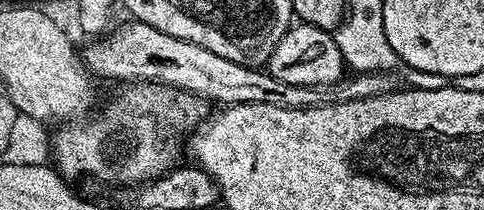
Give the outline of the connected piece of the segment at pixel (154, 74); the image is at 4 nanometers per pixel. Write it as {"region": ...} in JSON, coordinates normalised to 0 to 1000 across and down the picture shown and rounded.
{"region":[[[271,90],[267,110],[248,119],[244,138],[238,129],[225,157],[227,190],[194,181],[184,195],[178,248],[174,229],[174,300],[196,367],[252,381],[244,390],[347,400],[419,471],[438,486],[444,476],[444,500],[450,505],[552,495],[589,514],[659,514],[665,495],[709,495],[744,467],[769,467],[777,448],[802,448],[818,419],[812,338],[733,343],[709,357],[690,400],[603,410],[603,390],[579,390],[579,371],[570,371],[554,333],[471,295],[471,276],[455,276],[455,257],[421,238],[421,219],[355,181],[355,162],[322,143],[322,124],[306,124],[281,90]]]}

